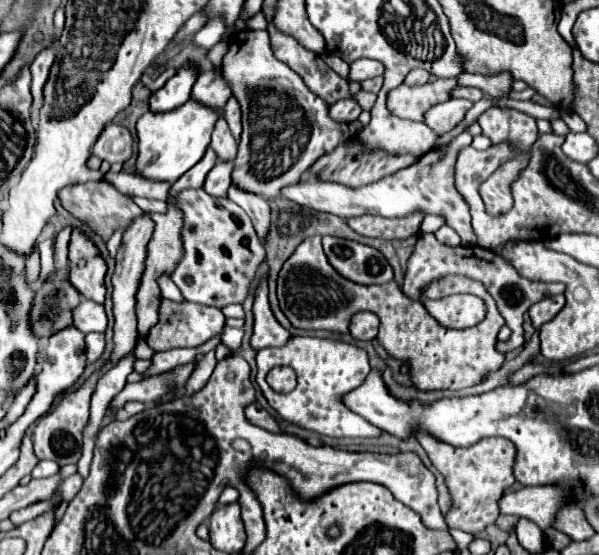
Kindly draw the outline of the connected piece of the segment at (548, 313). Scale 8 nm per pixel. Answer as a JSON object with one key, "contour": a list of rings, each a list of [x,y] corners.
{"contour":[[[555,295],[555,297],[547,297],[539,303],[535,303],[531,309],[529,309],[529,317],[535,325],[535,329],[539,329],[543,323],[551,321],[565,305],[565,297],[563,295]]]}

